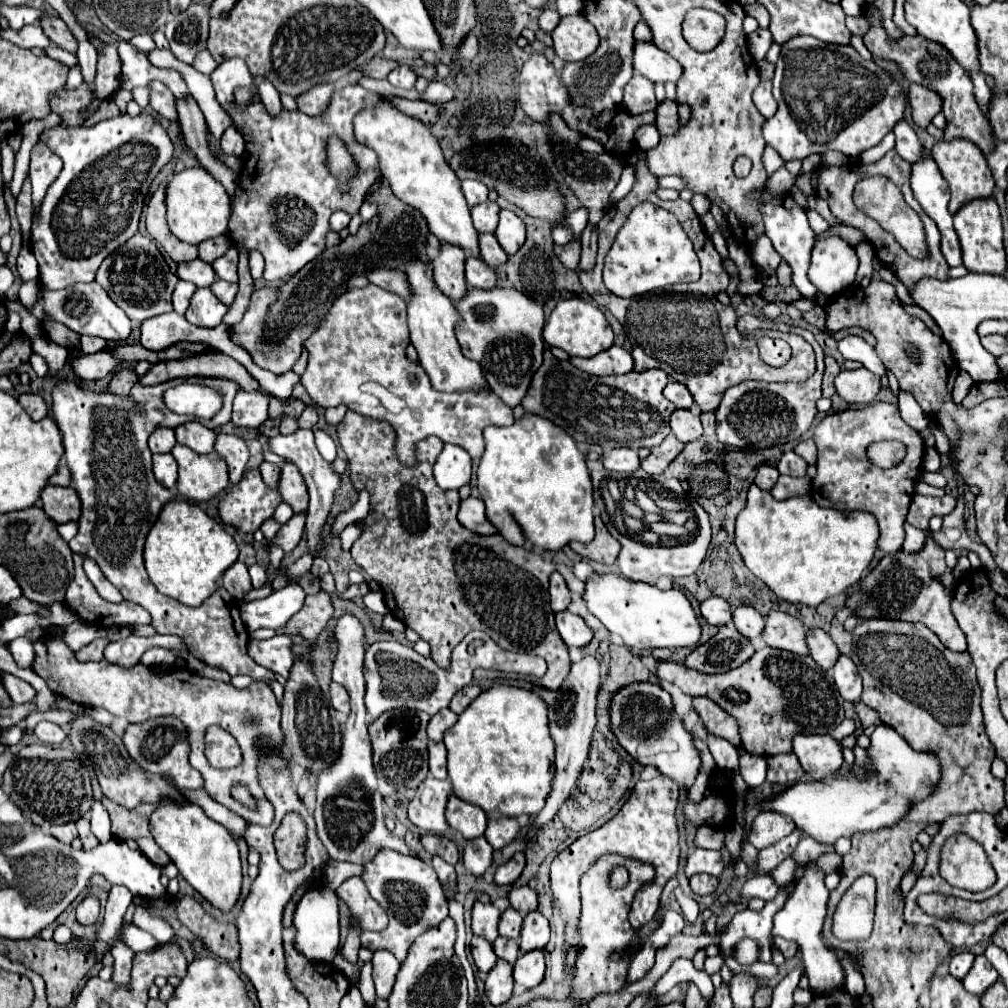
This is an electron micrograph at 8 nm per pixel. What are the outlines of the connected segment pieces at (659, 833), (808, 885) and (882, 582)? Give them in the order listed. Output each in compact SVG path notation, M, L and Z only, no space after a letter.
M655 777L651 781L637 781L629 799L625 805L619 809L619 813L607 821L603 827L599 827L593 833L587 833L579 837L571 847L561 851L553 863L551 863L551 889L553 889L553 899L557 901L561 909L561 917L565 919L565 937L569 943L567 949L567 961L565 961L565 971L571 973L571 965L575 961L575 951L579 943L579 933L575 929L575 921L579 919L579 877L597 861L599 855L603 853L619 853L625 857L641 859L645 863L651 863L655 867L655 881L647 887L643 887L631 905L629 911L629 921L635 929L645 925L647 921L653 919L657 905L659 905L659 895L665 883L677 873L679 869L679 829L677 829L677 819L675 811L679 805L679 787L669 781L667 777Z
M809 861L805 863L805 873L803 877L797 881L795 893L787 899L787 903L783 905L783 909L779 913L775 913L775 921L773 921L773 937L783 937L789 941L797 941L801 951L803 951L803 961L805 961L805 971L809 977L809 987L815 993L829 993L833 989L843 987L843 969L839 965L839 959L825 947L823 937L821 937L821 927L825 921L825 909L827 909L827 897L829 891L825 889L825 873L823 869L817 867L817 861Z
M928 536L923 549L917 553L901 551L879 559L879 563L865 575L863 583L847 597L845 607L853 615L857 615L859 621L873 619L873 617L887 617L887 619L913 621L913 623L919 621L927 625L941 639L941 643L951 651L965 651L967 649L965 635L959 629L955 615L951 613L953 593L935 579L945 571L947 571L945 549L939 547L932 537Z

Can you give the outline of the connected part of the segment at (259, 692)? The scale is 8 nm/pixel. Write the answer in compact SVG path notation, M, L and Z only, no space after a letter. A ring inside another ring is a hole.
M43 639L33 641L33 651L35 651L35 661L31 665L31 669L45 679L47 687L57 693L63 695L75 703L81 703L85 707L103 707L107 711L111 711L115 717L123 717L129 723L143 723L155 717L179 717L179 721L183 721L185 729L187 729L187 737L189 737L189 745L191 745L191 755L189 755L189 763L203 775L205 779L205 791L211 795L211 799L215 799L219 805L235 811L237 815L241 815L245 821L267 827L271 825L273 817L275 817L275 809L273 805L265 799L263 789L259 785L259 761L263 757L267 757L269 753L265 753L261 747L257 747L257 739L263 741L265 747L269 747L271 753L285 757L283 753L283 737L281 737L281 727L279 727L279 719L281 719L281 707L277 703L275 693L265 685L265 683L253 683L245 689L237 689L231 683L223 683L223 681L215 681L215 679L207 679L203 675L197 675L185 667L169 667L169 669L153 669L147 665L135 665L131 669L123 669L119 665L113 665L109 661L99 661L99 663L79 663L75 659L75 651L63 641L63 639L49 639L43 643ZM243 717L259 717L259 725L245 725ZM209 725L219 725L223 729L227 729L239 743L241 753L243 753L243 765L233 767L233 769L213 769L209 767L203 749L205 749L205 731ZM235 781L241 781L245 785L249 785L249 789L253 791L253 795L259 799L259 809L257 811L249 811L247 807L243 807L241 803L235 803L229 795L229 789Z

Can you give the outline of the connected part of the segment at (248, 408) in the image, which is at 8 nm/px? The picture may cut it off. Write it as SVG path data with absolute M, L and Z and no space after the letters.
M239 389L235 401L233 401L233 423L237 427L249 427L249 429L257 429L267 421L267 405L269 399L259 391L243 391Z

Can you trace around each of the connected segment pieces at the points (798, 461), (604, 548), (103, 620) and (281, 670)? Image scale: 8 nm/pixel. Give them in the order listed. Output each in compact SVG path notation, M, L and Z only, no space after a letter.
M793 451L785 453L777 465L779 473L791 475L791 477L807 477L807 463Z
M597 515L595 517L595 539L587 545L583 543L569 543L569 547L579 553L583 559L589 559L589 561L597 561L597 563L605 563L605 565L613 565L621 547L619 547L619 541L607 531L607 527L603 525L601 517Z
M73 555L75 561L75 577L67 589L65 595L65 605L75 611L83 621L95 623L103 629L115 627L115 625L123 625L123 627L131 627L131 625L147 625L151 623L151 615L141 609L135 603L129 601L121 601L121 603L109 603L105 601L93 587L93 583L85 577L83 573L83 557L81 555Z
M275 635L267 641L251 639L247 645L247 653L259 665L287 677L289 667L293 665L293 659L295 659L295 655L291 651L291 643L293 641L289 635Z

